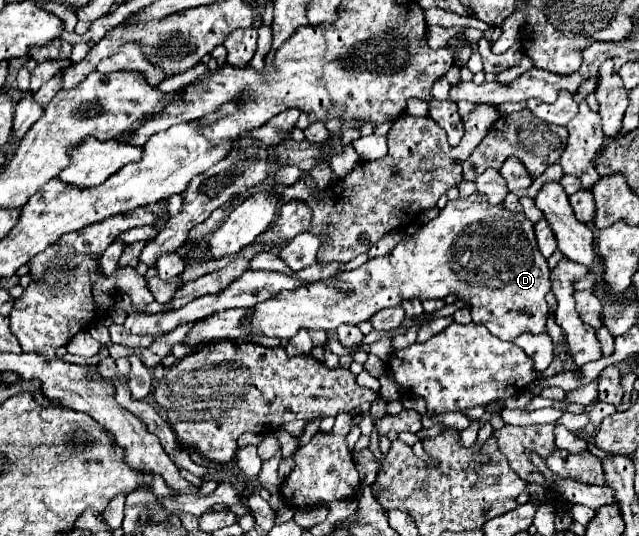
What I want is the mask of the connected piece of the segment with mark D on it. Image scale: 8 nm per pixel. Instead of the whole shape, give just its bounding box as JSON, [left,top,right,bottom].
[248,191,551,341]

